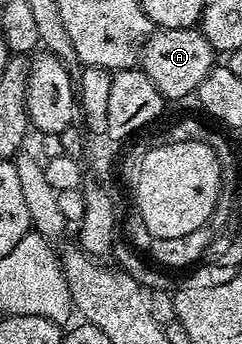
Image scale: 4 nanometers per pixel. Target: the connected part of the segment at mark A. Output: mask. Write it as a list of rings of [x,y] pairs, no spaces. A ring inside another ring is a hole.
[[[200,28],[163,29],[154,32],[145,42],[139,58],[140,68],[155,83],[155,87],[165,96],[166,102],[192,98],[203,79],[211,72],[215,64],[215,51]]]

